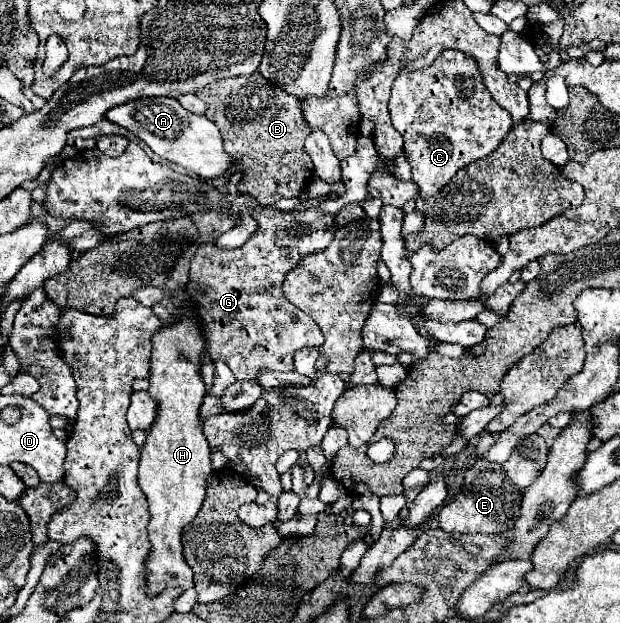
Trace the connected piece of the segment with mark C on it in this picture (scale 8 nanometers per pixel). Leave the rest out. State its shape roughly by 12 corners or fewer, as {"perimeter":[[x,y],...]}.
{"perimeter":[[477,61],[401,71],[389,111],[421,197],[513,125]]}

